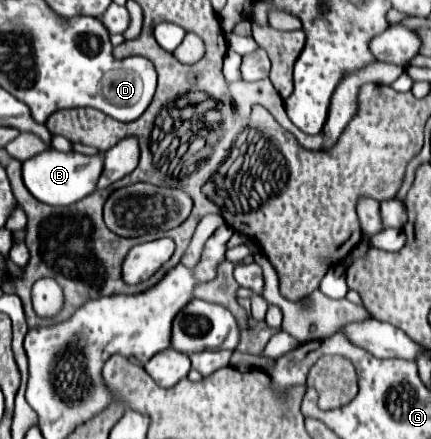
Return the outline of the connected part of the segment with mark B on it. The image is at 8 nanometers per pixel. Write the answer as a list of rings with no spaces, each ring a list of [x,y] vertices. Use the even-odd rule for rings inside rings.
[[[50,149],[50,151],[42,151],[38,155],[34,155],[32,159],[24,161],[22,165],[22,179],[24,179],[24,185],[26,189],[42,203],[46,205],[72,205],[80,199],[84,199],[86,195],[90,195],[94,189],[96,189],[96,181],[98,181],[98,173],[102,171],[102,153],[98,155],[82,155],[82,153],[60,153],[56,149]]]

